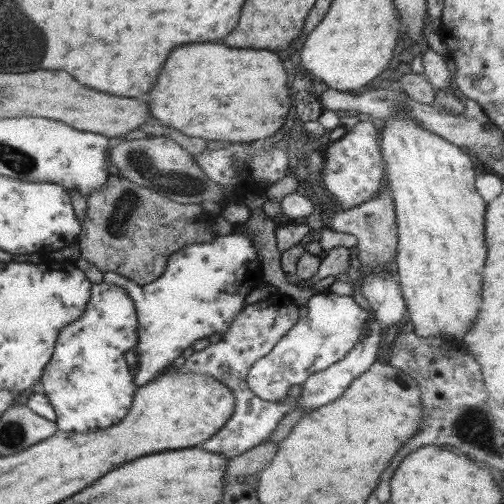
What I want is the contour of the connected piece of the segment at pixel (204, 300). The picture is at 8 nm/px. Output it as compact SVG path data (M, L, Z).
M233 231L233 233L223 236L218 235L210 242L184 246L182 250L178 250L170 256L164 273L148 285L140 286L114 272L104 273L103 278L103 282L125 288L129 298L134 300L139 326L138 342L134 348L138 366L134 384L137 387L149 385L157 376L171 368L173 360L176 360L186 348L190 348L197 340L209 338L213 334L219 334L222 337L229 330L231 322L246 306L244 298L262 281L260 260L258 260L258 252L252 244L252 237L240 231Z

